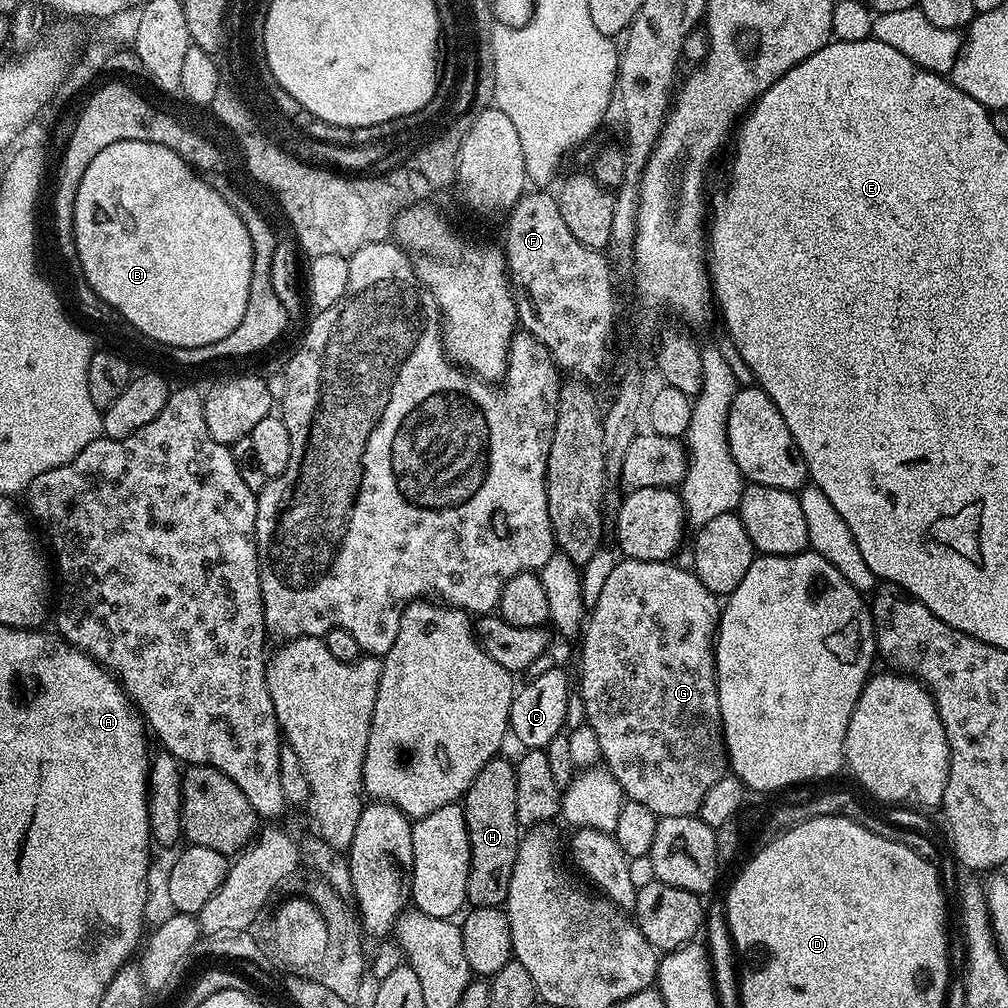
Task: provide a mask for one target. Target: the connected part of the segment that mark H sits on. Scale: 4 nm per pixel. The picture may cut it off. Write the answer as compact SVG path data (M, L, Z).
M493 758L483 764L462 797L466 830L470 838L470 870L466 878L467 903L472 908L499 908L507 901L510 874L520 845L522 829L516 820L516 765Z

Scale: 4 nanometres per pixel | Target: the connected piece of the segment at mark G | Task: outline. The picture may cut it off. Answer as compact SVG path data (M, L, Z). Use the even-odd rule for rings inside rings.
M624 558L613 563L606 582L598 594L598 602L590 609L586 627L582 632L584 645L580 648L580 700L584 703L587 723L598 736L598 746L603 763L612 771L620 784L620 791L634 802L640 802L657 818L662 816L694 816L699 813L706 790L714 786L726 774L726 753L724 751L724 730L720 727L720 703L716 685L716 650L714 641L720 622L721 605L718 598L696 577L695 571L679 568L676 562L646 562L640 559Z

